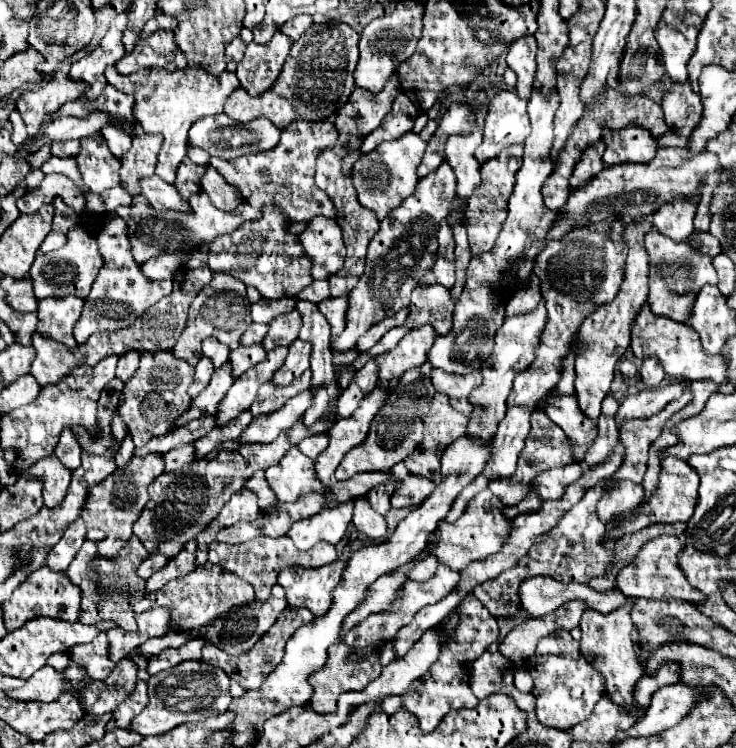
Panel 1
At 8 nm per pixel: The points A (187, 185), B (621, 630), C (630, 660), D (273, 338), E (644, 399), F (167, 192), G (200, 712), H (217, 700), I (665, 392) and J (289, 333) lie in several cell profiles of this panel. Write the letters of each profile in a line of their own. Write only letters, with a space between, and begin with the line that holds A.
A
B C
D J
E I
F
G H

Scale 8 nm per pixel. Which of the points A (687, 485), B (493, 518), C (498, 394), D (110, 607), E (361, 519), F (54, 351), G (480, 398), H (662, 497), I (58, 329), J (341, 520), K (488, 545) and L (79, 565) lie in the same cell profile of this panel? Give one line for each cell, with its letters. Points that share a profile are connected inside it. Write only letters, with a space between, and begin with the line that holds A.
A H
B K
C G
D L
E
F
I
J

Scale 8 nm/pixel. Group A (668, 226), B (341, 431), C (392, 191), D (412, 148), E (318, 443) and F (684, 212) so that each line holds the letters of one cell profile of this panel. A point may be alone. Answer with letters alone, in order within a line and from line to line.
A F
B
C D
E

